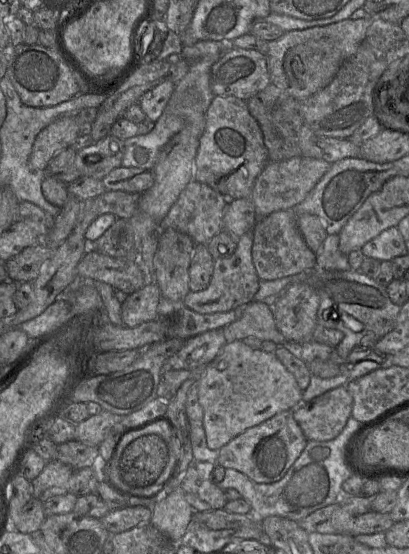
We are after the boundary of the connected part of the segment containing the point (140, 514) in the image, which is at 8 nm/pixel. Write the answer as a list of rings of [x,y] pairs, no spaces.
[[[137,505],[111,509],[100,521],[113,535],[149,523],[151,516],[152,507]]]

